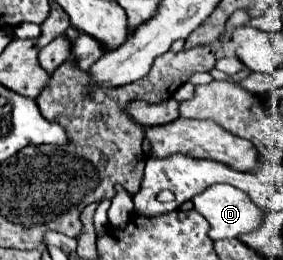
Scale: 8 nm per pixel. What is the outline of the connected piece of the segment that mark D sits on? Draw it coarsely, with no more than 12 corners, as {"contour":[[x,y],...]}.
{"contour":[[211,185],[193,199],[213,241],[263,225],[259,209],[233,185]]}

